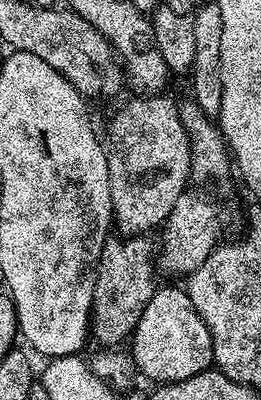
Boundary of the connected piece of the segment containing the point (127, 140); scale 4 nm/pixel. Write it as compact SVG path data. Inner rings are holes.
M167 93L144 95L142 97L131 97L131 100L129 100L128 103L125 104L124 107L121 108L111 119L111 128L107 131L107 139L105 135L105 150L107 153L107 160L109 161L109 185L111 186L113 209L115 210L113 223L120 236L130 237L133 235L141 235L150 232L150 227L155 227L155 229L162 228L173 210L173 205L176 204L177 199L181 197L184 191L188 190L189 184L192 182L191 139L187 136L187 130L181 121L181 113L179 112L179 109L180 104L178 102L174 103L174 101L167 96Z

